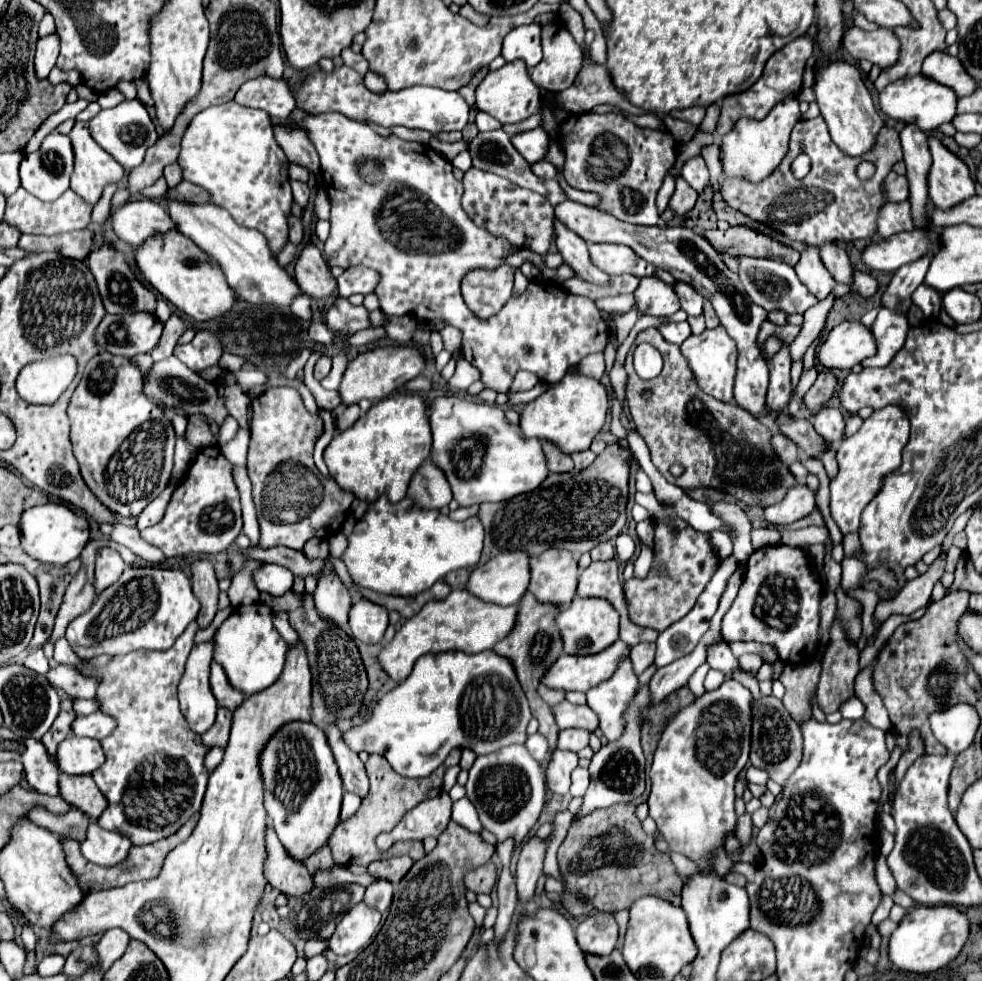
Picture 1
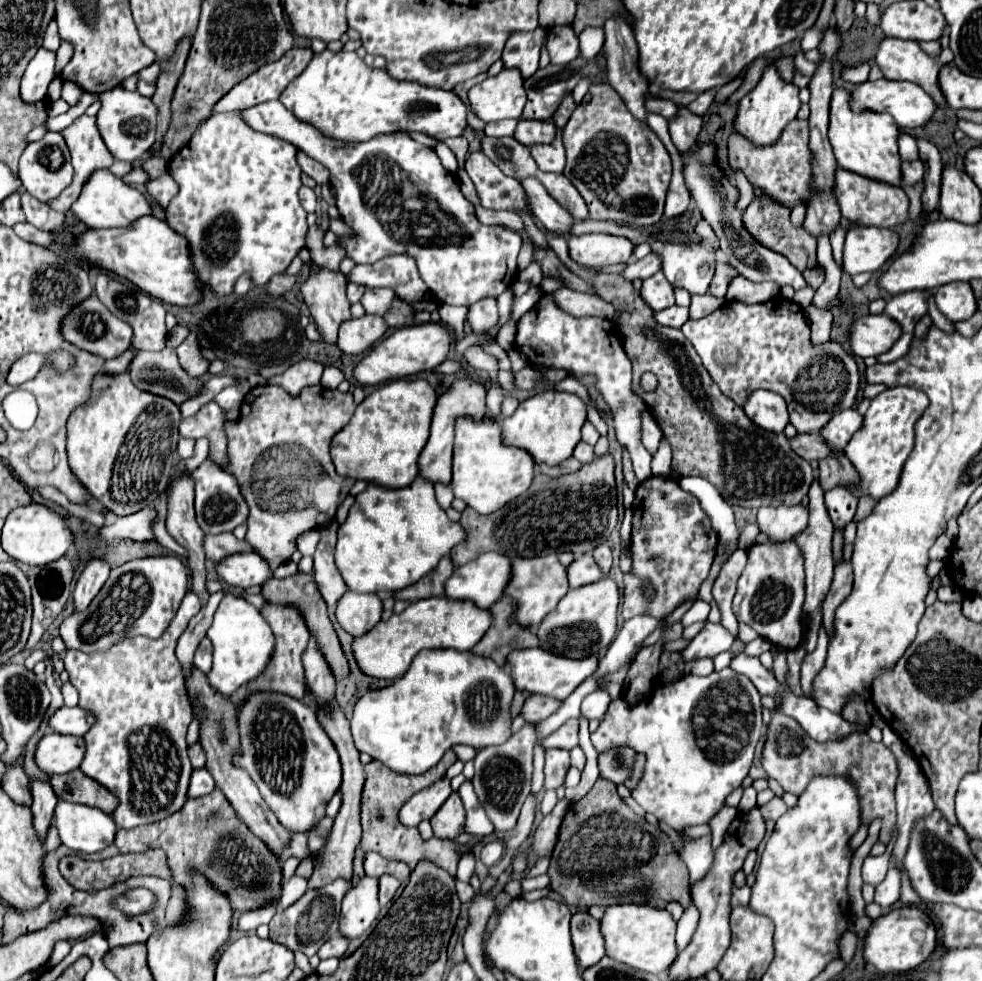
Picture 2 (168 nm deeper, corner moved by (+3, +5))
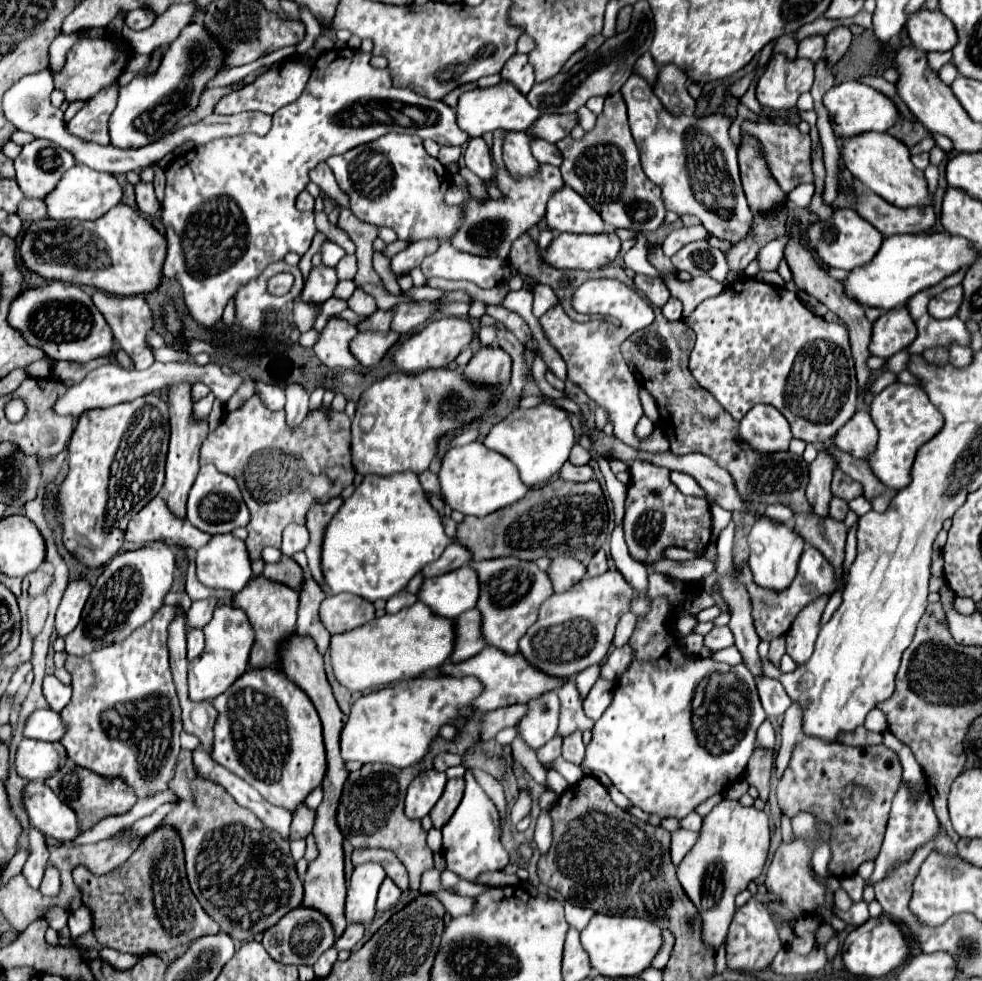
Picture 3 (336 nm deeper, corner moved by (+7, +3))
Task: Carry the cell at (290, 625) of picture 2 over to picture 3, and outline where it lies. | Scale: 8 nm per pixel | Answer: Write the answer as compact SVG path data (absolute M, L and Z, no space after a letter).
M263 574L253 576L249 580L249 584L233 596L231 606L241 608L243 612L247 612L247 618L253 624L253 630L255 630L255 644L253 644L251 656L249 656L251 666L255 666L255 668L277 666L277 662L279 662L279 656L277 656L279 642L295 632L297 604L299 604L299 592L297 590L293 590L285 584L277 584L269 578L265 578Z

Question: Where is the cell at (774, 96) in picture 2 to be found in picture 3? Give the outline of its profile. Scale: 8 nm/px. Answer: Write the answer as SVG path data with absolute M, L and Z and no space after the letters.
M783 52L771 56L759 86L757 100L769 108L791 108L803 92L811 90L815 76L815 62L805 58L787 58Z

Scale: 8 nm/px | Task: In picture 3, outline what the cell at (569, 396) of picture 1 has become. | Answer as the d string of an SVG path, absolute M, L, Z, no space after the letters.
M541 404L531 410L519 408L519 410L511 412L505 420L501 420L499 424L495 424L491 428L491 432L487 434L483 444L489 450L495 450L495 452L503 454L505 458L509 458L517 466L523 484L527 488L535 488L535 486L541 486L547 480L551 480L561 470L561 466L569 458L575 438L573 438L573 426L569 422L567 412L559 410L551 404Z

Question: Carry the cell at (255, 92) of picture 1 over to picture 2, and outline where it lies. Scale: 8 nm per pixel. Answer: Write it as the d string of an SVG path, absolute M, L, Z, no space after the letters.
M291 48L287 54L283 54L279 60L271 62L271 64L265 64L261 66L257 72L253 72L249 78L245 78L243 82L239 82L237 86L233 86L213 108L213 112L233 112L233 110L245 110L245 108L251 108L255 104L261 104L261 102L269 102L269 100L277 100L281 96L281 92L287 88L287 84L299 76L305 66L309 64L313 56L313 50L311 48Z

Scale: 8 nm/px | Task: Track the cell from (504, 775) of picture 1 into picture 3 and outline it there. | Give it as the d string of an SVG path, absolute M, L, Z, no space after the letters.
M549 690L529 700L527 714L521 718L519 724L519 732L533 750L547 744L555 736L559 722L559 708L561 706L555 690Z

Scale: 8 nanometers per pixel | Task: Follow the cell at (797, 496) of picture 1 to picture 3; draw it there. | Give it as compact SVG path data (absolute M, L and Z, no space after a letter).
M757 520L751 534L749 534L749 548L751 548L751 556L749 556L749 568L753 574L753 582L761 588L769 588L769 590L785 590L789 588L789 584L793 582L795 574L797 574L797 564L801 558L801 552L805 548L805 540L789 526L785 524L773 524L771 520Z

